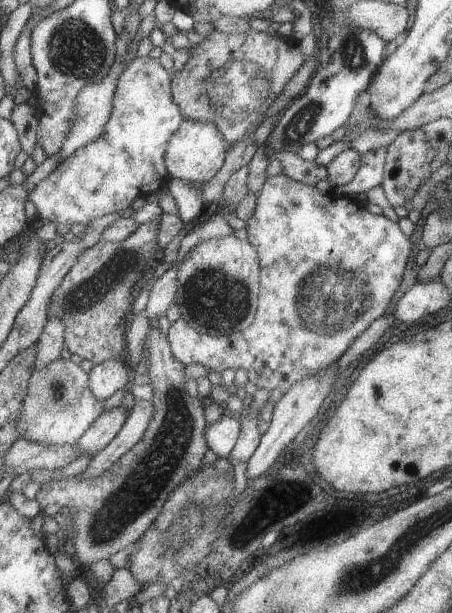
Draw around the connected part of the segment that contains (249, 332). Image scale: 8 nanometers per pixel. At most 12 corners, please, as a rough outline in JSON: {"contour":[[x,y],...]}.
{"contour":[[282,173],[246,222],[256,316],[178,362],[285,393],[338,362],[400,286],[410,240]]}

